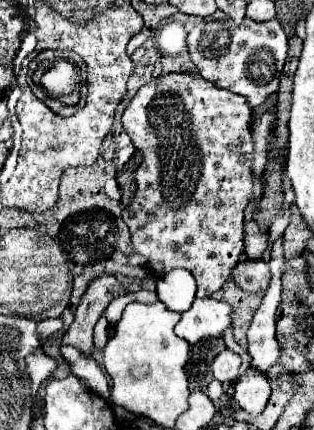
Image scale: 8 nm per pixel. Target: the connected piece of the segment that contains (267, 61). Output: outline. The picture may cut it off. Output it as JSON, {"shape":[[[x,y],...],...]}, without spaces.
{"shape":[[[230,17],[220,21],[204,19],[188,33],[188,49],[204,79],[216,87],[244,95],[248,103],[256,107],[278,91],[280,73],[288,55],[288,37],[278,19],[266,23],[244,19],[240,27],[234,27]]]}

